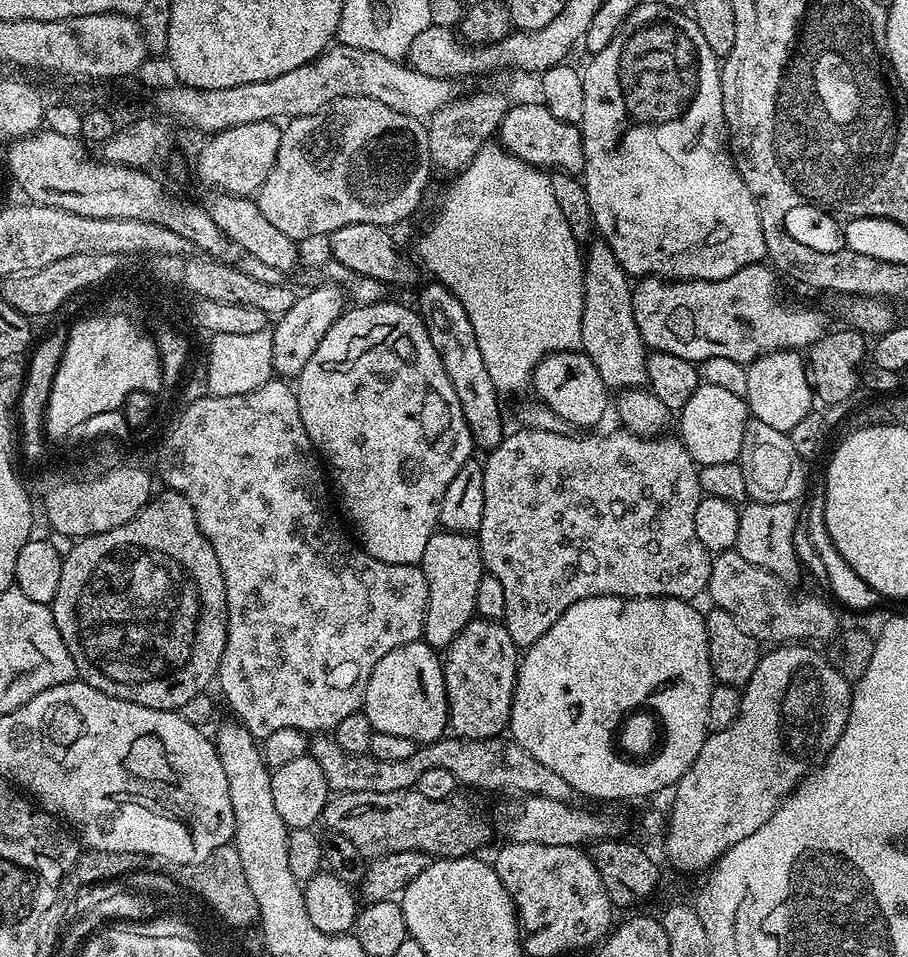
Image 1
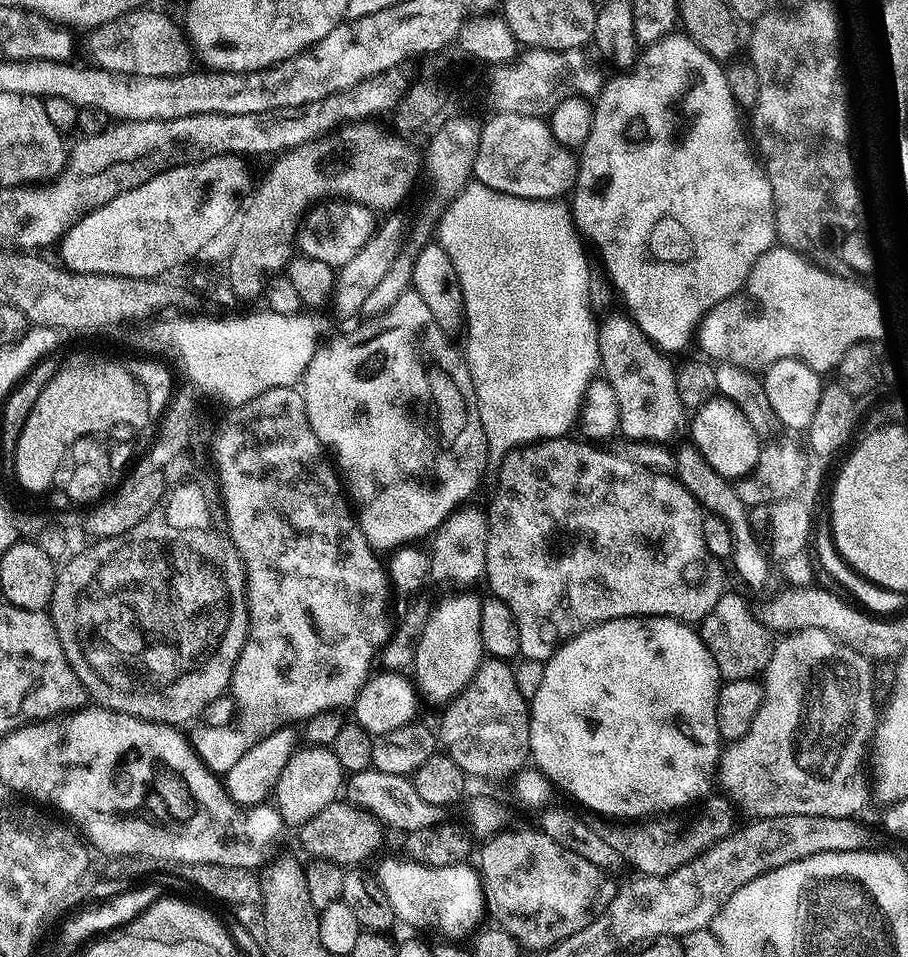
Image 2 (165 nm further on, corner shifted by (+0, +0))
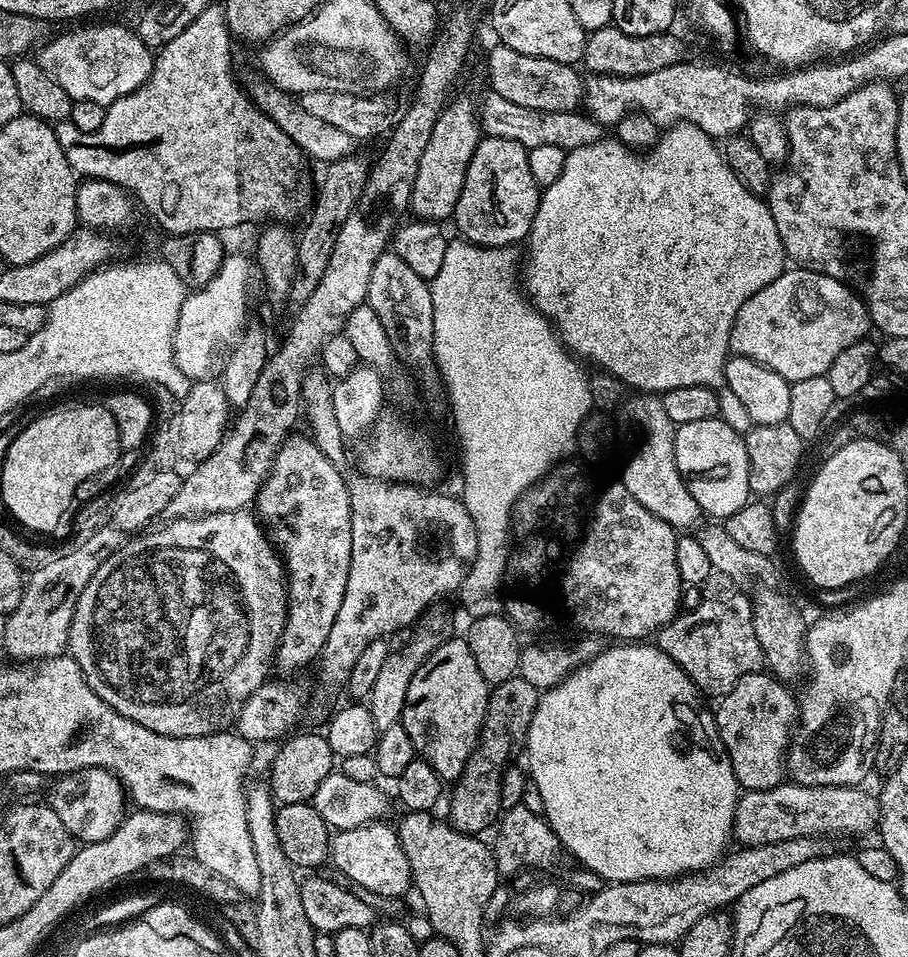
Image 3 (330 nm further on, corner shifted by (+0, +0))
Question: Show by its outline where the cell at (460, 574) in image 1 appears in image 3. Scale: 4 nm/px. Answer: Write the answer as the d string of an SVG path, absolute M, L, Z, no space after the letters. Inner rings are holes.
M453 638L438 646L414 674L399 723L410 734L417 757L425 760L441 781L455 782L464 775L466 762L480 743L489 691L464 638Z

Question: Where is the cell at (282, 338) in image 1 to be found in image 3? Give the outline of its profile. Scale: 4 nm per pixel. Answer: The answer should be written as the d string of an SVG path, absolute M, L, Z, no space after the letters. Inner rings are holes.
M466 97L451 99L440 111L438 122L434 122L434 130L430 133L430 143L422 150L422 158L418 162L418 174L414 178L414 190L410 212L413 217L433 222L444 222L456 210L456 203L462 194L462 186L466 178L466 170L470 166L470 158L474 158L474 150L482 139L482 125L477 105L471 104Z

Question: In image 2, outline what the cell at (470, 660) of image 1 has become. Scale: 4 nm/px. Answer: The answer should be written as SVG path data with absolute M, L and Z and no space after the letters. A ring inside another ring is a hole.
M481 660L474 678L463 691L456 696L451 704L443 709L444 718L438 727L438 740L443 751L464 772L465 777L477 776L480 780L504 780L515 777L516 773L529 763L532 751L530 750L530 711L529 701L518 690L518 682L513 665L506 660Z

